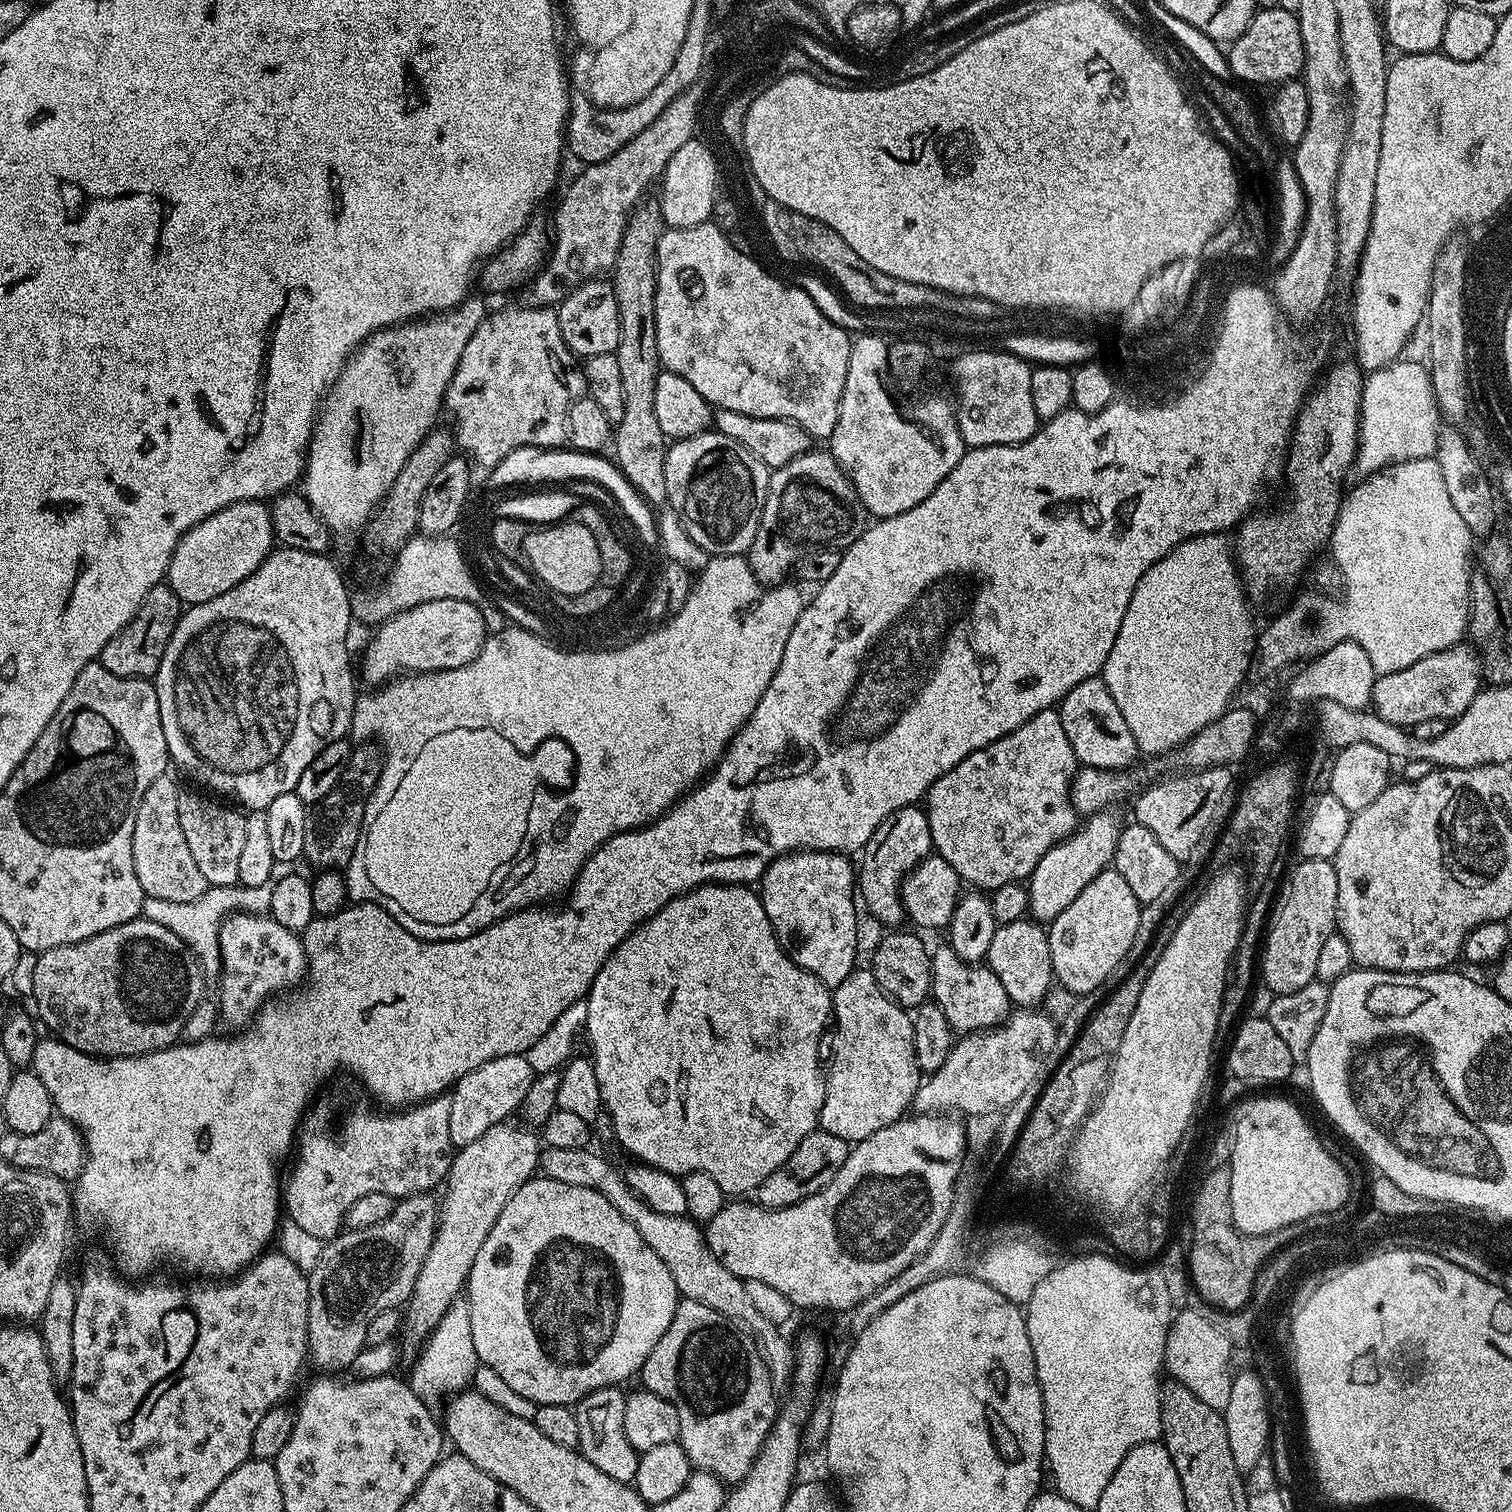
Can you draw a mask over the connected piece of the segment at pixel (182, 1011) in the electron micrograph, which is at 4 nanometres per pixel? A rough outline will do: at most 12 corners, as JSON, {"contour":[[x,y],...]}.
{"contour":[[137,918],[39,953],[31,999],[88,1056],[181,1039],[206,976]]}

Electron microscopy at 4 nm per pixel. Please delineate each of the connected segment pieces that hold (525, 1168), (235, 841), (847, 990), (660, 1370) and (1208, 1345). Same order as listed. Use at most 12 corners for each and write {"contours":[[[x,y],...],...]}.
{"contours":[[[490,1126],[453,1155],[402,1316],[419,1349],[461,1295],[542,1140]],[[178,794],[178,823],[209,886],[239,885],[247,815]],[[857,967],[832,992],[819,1127],[870,1138],[922,1083],[912,1017]],[[681,1299],[638,1380],[693,1469],[748,1476],[778,1415],[750,1335]],[[1189,1310],[1164,1351],[1179,1387],[1223,1413],[1234,1375],[1230,1338]]]}

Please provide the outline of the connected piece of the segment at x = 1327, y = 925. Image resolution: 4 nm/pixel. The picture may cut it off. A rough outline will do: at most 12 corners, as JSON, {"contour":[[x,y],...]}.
{"contour":[[1301,859],[1262,940],[1276,996],[1316,980],[1336,928],[1332,860]]}

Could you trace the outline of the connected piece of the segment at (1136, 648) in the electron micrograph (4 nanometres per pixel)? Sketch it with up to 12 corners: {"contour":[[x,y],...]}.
{"contour":[[1229,537],[1134,586],[1102,679],[1141,753],[1171,753],[1245,683]]}

